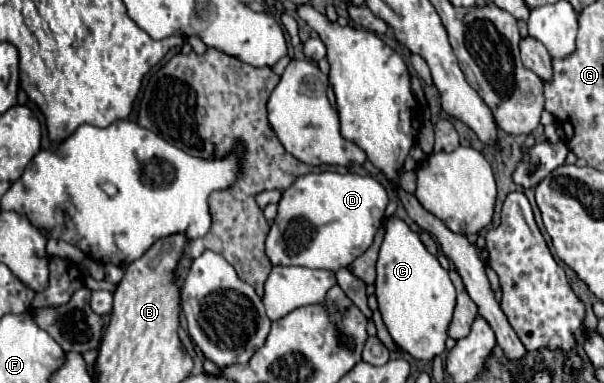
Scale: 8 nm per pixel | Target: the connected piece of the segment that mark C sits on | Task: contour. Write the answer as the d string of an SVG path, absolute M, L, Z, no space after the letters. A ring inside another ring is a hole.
M396 217L384 221L386 235L378 257L376 297L382 319L394 343L416 359L432 361L444 351L448 339L448 325L456 305L456 289L448 277L448 271L438 259L428 253L418 233Z

